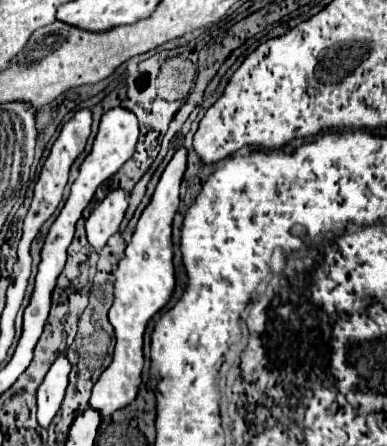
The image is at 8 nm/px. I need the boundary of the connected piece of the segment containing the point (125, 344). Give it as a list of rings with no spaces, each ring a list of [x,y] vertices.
[[[181,147],[169,165],[165,167],[149,205],[143,209],[133,239],[125,249],[125,257],[119,261],[115,271],[115,301],[109,309],[109,321],[115,329],[115,351],[111,365],[101,373],[93,387],[89,407],[101,417],[111,417],[115,411],[131,405],[137,399],[141,373],[145,367],[143,357],[143,335],[147,323],[155,313],[159,313],[171,299],[175,291],[175,267],[173,267],[173,217],[179,207],[179,185],[185,173],[187,153]]]

